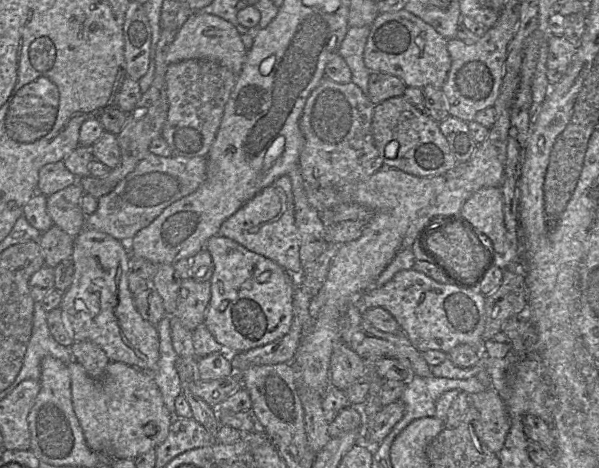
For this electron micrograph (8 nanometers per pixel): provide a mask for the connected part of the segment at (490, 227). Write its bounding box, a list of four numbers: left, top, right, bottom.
[458,187,509,257]

